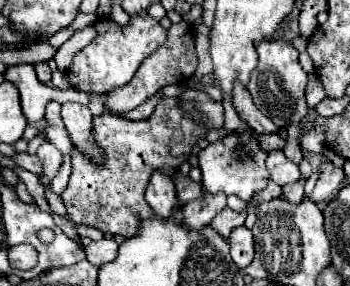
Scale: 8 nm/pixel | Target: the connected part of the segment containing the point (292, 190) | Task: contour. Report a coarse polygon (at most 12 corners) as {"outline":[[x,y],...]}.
{"outline":[[304,179],[284,185],[282,197],[292,205],[304,199]]}

